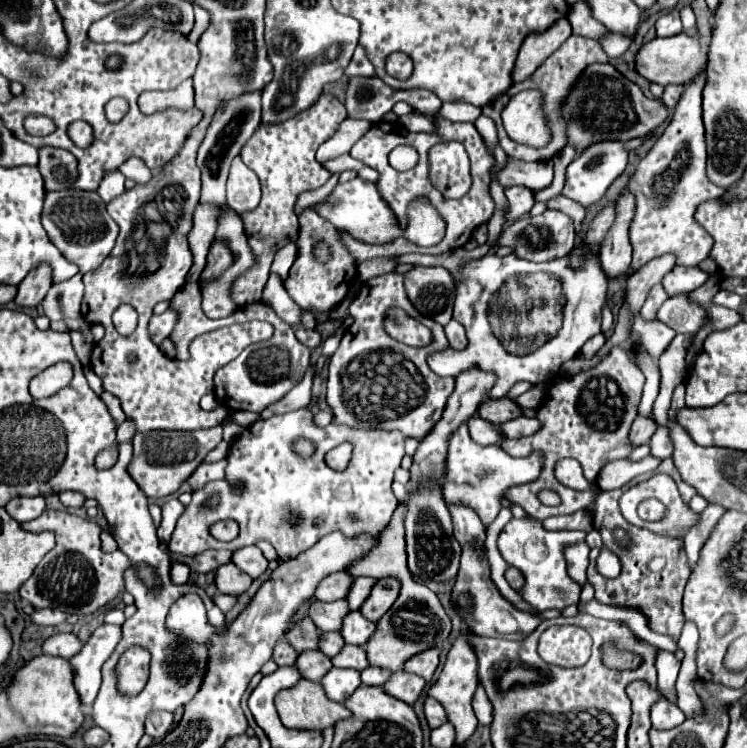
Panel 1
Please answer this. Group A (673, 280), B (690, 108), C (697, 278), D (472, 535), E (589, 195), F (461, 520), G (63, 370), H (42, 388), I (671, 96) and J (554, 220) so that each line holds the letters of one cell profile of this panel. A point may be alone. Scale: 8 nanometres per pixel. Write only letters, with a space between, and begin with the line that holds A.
A C
B
D F
E
G H
I
J

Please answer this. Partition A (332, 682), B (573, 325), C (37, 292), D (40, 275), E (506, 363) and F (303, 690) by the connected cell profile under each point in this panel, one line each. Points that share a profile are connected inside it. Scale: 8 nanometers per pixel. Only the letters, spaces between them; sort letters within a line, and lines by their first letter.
A
B E
C D
F

